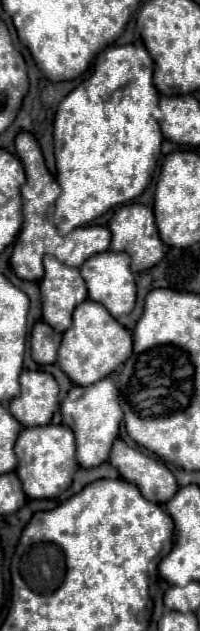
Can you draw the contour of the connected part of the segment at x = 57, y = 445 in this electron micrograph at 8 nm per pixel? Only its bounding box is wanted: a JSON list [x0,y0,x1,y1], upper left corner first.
[16,425,78,499]

